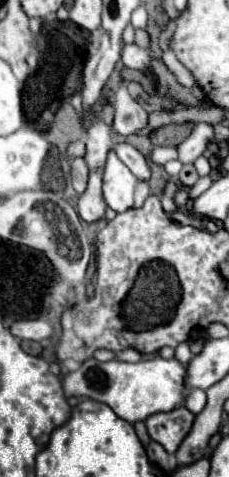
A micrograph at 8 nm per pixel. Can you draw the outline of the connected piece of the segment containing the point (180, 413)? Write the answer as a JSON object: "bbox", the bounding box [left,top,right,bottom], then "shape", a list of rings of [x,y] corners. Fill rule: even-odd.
{"bbox":[145,406,193,454],"shape":[[[185,406],[173,408],[171,412],[159,412],[153,414],[145,420],[147,432],[155,442],[161,442],[161,446],[173,454],[179,444],[183,442],[183,438],[187,436],[187,432],[193,426],[193,412],[189,412]]]}

